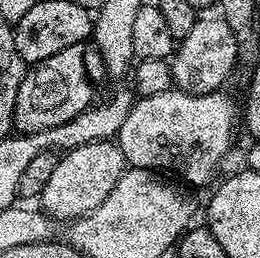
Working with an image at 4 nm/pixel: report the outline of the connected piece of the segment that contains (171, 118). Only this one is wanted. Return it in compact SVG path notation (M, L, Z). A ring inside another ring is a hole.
M175 87L161 91L159 95L146 95L145 97L137 96L130 107L130 115L126 115L125 121L122 122L122 127L116 132L115 142L119 145L125 162L134 169L150 169L153 171L161 171L160 169L169 169L172 173L177 173L180 177L185 177L192 185L204 185L216 172L221 172L224 164L224 156L227 153L233 152L232 136L236 133L236 125L238 129L238 101L232 97L227 97L224 91L215 93L184 93Z

